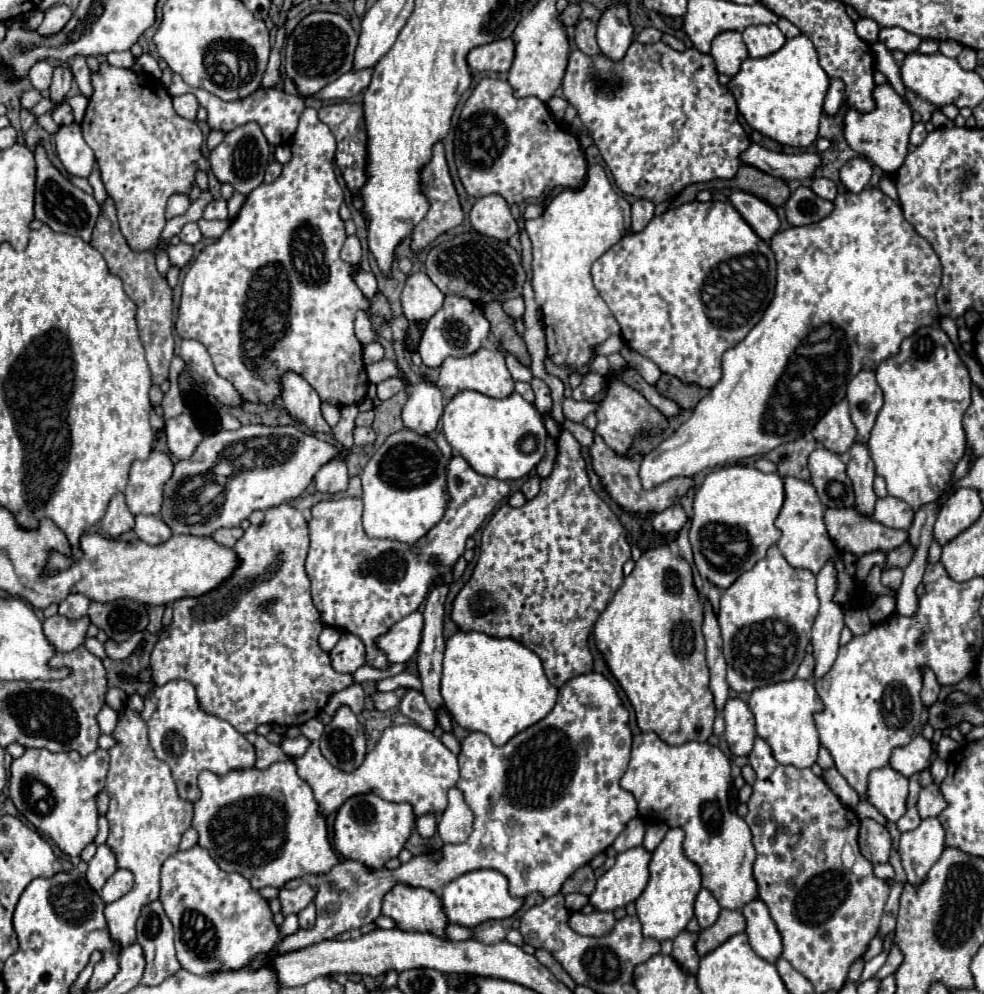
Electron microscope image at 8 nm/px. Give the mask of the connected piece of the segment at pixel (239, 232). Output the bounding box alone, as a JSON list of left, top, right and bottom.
[176,107,370,407]

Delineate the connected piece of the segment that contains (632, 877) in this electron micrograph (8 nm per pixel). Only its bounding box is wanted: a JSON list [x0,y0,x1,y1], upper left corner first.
[590,847,650,911]

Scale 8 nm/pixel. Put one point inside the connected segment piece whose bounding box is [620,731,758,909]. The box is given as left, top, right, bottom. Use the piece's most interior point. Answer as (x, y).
(686, 786)

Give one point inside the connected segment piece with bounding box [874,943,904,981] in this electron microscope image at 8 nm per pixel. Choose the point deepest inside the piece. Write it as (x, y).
(895, 957)

